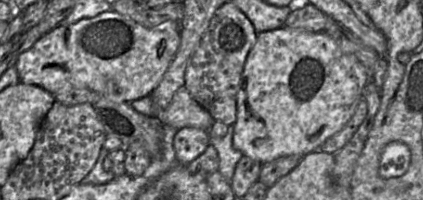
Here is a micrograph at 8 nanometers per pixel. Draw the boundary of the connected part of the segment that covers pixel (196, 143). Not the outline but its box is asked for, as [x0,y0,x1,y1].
[174,127,210,165]

